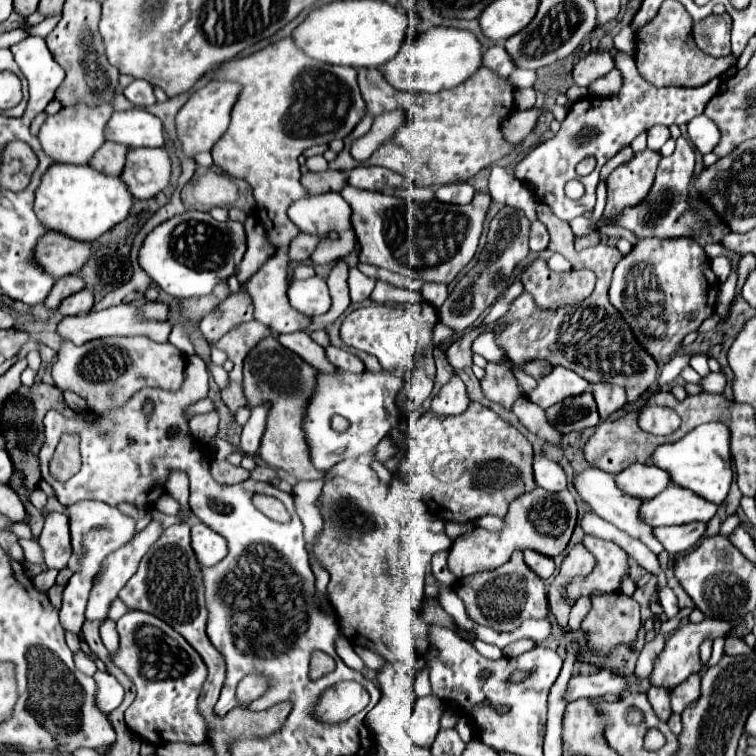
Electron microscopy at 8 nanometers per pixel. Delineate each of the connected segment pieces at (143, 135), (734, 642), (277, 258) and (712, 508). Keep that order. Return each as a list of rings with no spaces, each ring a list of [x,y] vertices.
[[[130,109],[114,113],[104,131],[108,141],[122,143],[128,149],[134,147],[162,147],[164,127],[156,115],[146,109]]]
[[[728,637],[726,645],[724,645],[724,653],[726,655],[747,655],[753,652],[753,648],[749,647],[740,637]]]
[[[280,39],[248,57],[242,59],[232,59],[216,69],[216,79],[226,79],[226,81],[236,81],[242,83],[242,93],[236,101],[236,107],[232,109],[232,121],[228,131],[216,141],[212,147],[212,157],[214,165],[222,167],[226,173],[232,177],[240,177],[252,185],[254,199],[256,199],[256,213],[258,221],[264,225],[268,239],[276,245],[276,255],[268,259],[260,271],[244,285],[244,291],[252,297],[254,303],[254,319],[264,323],[266,327],[274,329],[276,333],[294,333],[294,331],[304,331],[310,327],[312,319],[302,315],[300,311],[292,309],[288,303],[286,291],[288,291],[288,247],[296,235],[300,235],[298,227],[288,219],[286,211],[288,207],[304,199],[308,191],[300,183],[300,163],[298,157],[302,155],[304,149],[312,145],[328,145],[332,139],[344,139],[356,123],[366,115],[366,103],[360,95],[358,83],[356,83],[356,69],[352,67],[338,67],[338,65],[328,65],[310,59],[300,51],[294,43],[294,39]]]
[[[674,483],[656,495],[650,501],[642,503],[640,517],[652,527],[658,525],[680,525],[690,521],[704,521],[708,523],[716,515],[718,507],[700,499],[694,491],[686,491],[684,487],[676,487]]]

